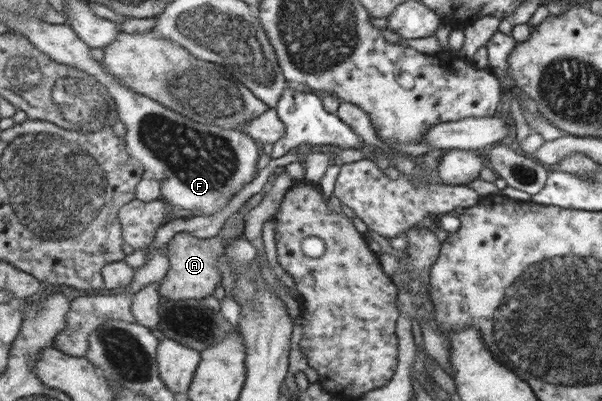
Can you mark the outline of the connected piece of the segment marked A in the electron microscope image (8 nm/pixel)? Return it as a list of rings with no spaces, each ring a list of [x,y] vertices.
[[[176,233],[166,243],[168,268],[166,275],[160,280],[159,295],[167,300],[203,299],[213,295],[221,278],[216,268],[219,255],[224,253],[222,238],[215,234],[210,238],[197,238],[191,233]]]

